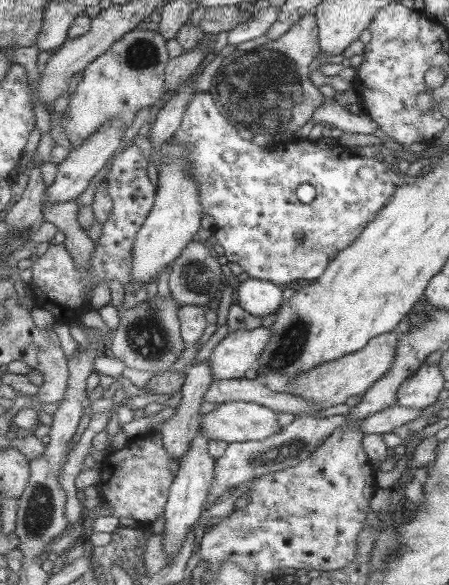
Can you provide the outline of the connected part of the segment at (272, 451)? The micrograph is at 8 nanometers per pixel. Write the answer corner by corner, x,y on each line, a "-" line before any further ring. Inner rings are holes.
339,414
328,418
300,417
296,418
292,424
285,426
279,432
265,438
265,440
232,442
228,444
223,456
215,461
214,478
205,498
203,508
208,502
215,502
219,496
231,488
239,486
242,482
247,482
255,477
273,471
280,471
286,468
297,466
323,443
336,429
347,427
348,416

